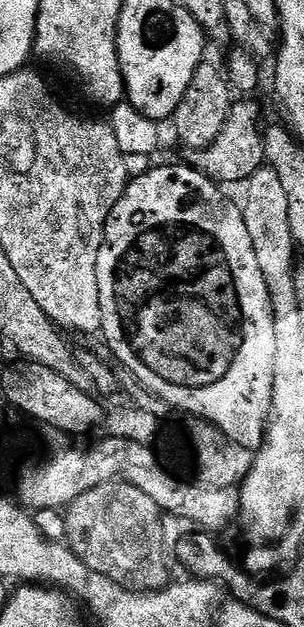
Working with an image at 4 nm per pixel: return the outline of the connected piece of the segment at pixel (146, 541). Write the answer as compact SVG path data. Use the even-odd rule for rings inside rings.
M126 482L99 484L69 503L63 517L64 541L69 549L83 564L96 567L115 584L127 590L148 591L161 590L171 582L165 530L161 527L163 511L139 488Z

